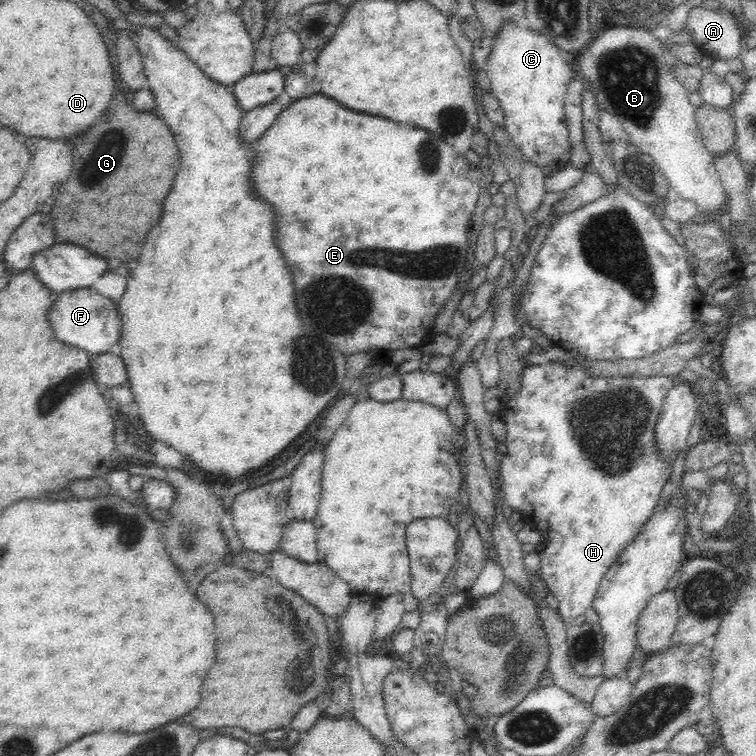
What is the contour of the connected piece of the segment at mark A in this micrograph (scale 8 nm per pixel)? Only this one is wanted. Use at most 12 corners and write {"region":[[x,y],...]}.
{"region":[[724,6],[691,9],[685,26],[703,55],[739,56],[742,30]]}

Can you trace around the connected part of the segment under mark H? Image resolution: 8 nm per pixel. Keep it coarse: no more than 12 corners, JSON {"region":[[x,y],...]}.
{"region":[[525,366],[497,496],[567,628],[654,514],[669,382]]}

